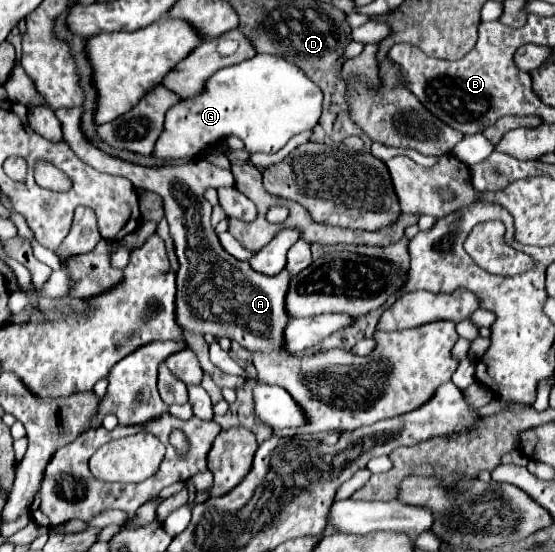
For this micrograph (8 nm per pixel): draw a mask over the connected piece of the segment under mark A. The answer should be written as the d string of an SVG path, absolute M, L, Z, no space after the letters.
M83 106L55 110L55 116L63 128L63 140L67 140L79 160L99 172L123 176L137 188L153 190L163 198L165 218L169 222L181 264L177 272L179 326L189 332L213 334L215 338L227 336L249 350L259 372L259 382L283 386L291 392L291 396L295 396L297 404L307 408L311 424L301 428L301 434L353 432L361 426L413 412L429 402L443 382L451 380L459 366L459 362L453 360L451 350L459 336L455 332L455 322L449 320L427 322L413 330L375 330L377 344L367 356L361 358L347 350L323 350L303 358L289 354L283 346L283 330L289 322L289 314L285 310L285 296L291 282L289 270L275 276L255 272L247 262L241 262L223 250L211 226L213 206L205 200L205 190L233 186L233 174L209 164L203 158L153 168L125 162L95 148L87 140L81 130L81 114Z

